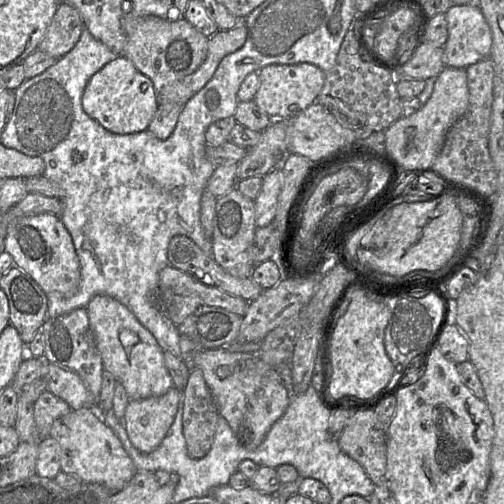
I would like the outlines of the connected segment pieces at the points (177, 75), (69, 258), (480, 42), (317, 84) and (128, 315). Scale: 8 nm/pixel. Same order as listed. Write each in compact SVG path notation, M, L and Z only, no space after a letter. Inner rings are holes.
M153 15L126 20L125 36L123 56L152 81L157 94L163 87L192 74L207 54L208 37L196 30L185 17L173 22Z
M42 213L15 219L7 227L4 247L14 265L29 275L45 294L59 292L65 297L72 297L78 292L80 263L72 238L59 216Z
M476 2L452 4L445 12L448 38L443 46L446 67L466 68L489 59L492 34Z
M310 63L270 64L258 74L259 86L253 100L272 120L289 119L317 101L326 78L323 70Z
M96 295L86 310L104 370L122 383L130 400L161 396L174 387L164 362L164 350L126 306L107 295Z

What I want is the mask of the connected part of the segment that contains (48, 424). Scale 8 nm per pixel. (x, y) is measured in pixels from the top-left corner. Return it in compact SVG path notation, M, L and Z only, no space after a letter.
M44 391L34 403L34 420L38 439L49 436L54 421L71 411L71 407L50 391Z

